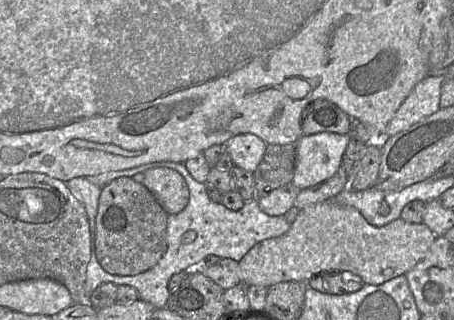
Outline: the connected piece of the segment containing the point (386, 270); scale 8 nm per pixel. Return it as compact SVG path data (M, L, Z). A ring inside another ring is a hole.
M327 200L310 204L300 210L290 229L282 236L265 239L254 245L238 262L241 283L271 287L286 281L308 282L323 272L350 272L359 276L364 284L381 285L405 275L422 261L437 236L425 223L409 223L398 218L389 224L376 227L367 222L358 209Z

